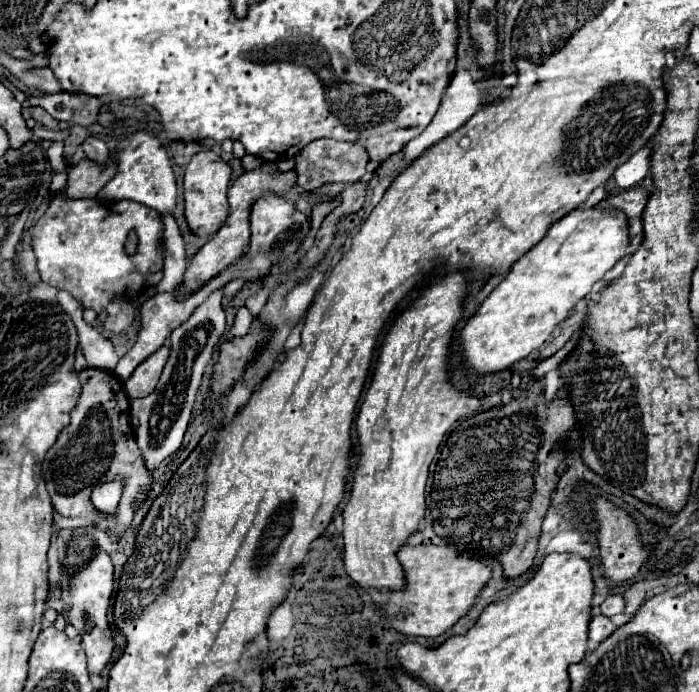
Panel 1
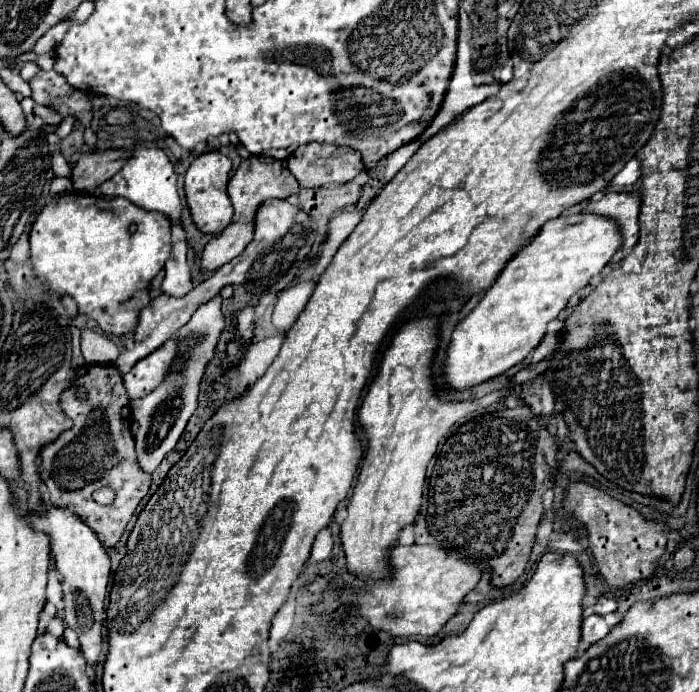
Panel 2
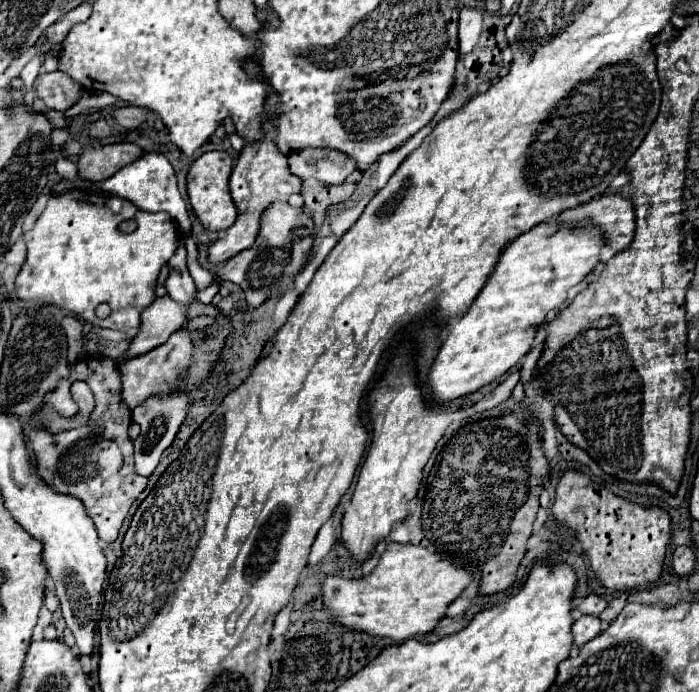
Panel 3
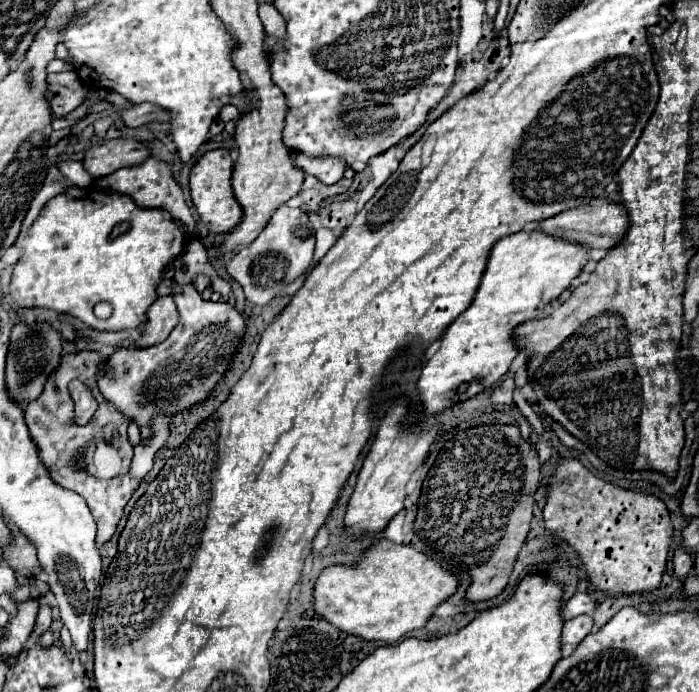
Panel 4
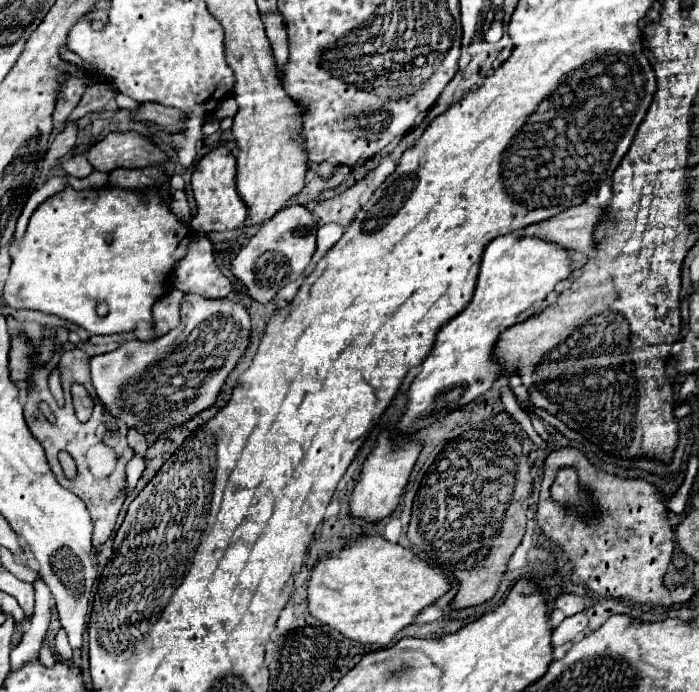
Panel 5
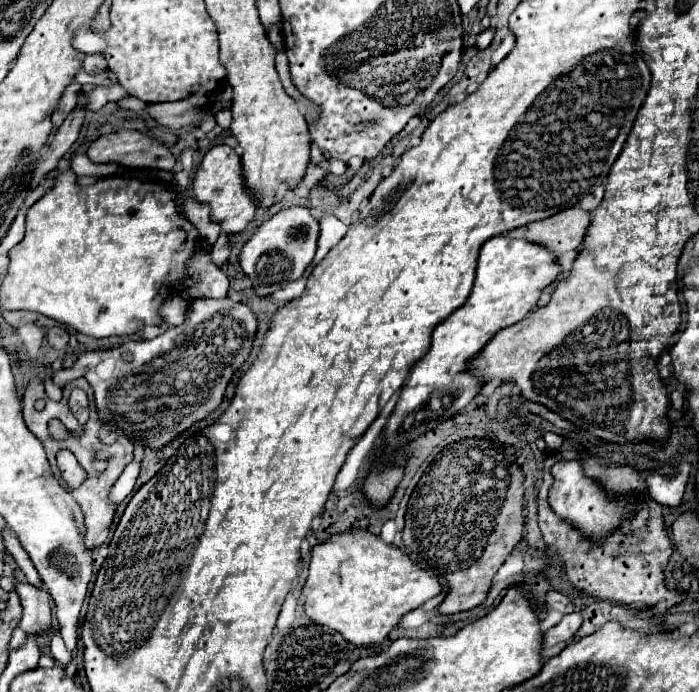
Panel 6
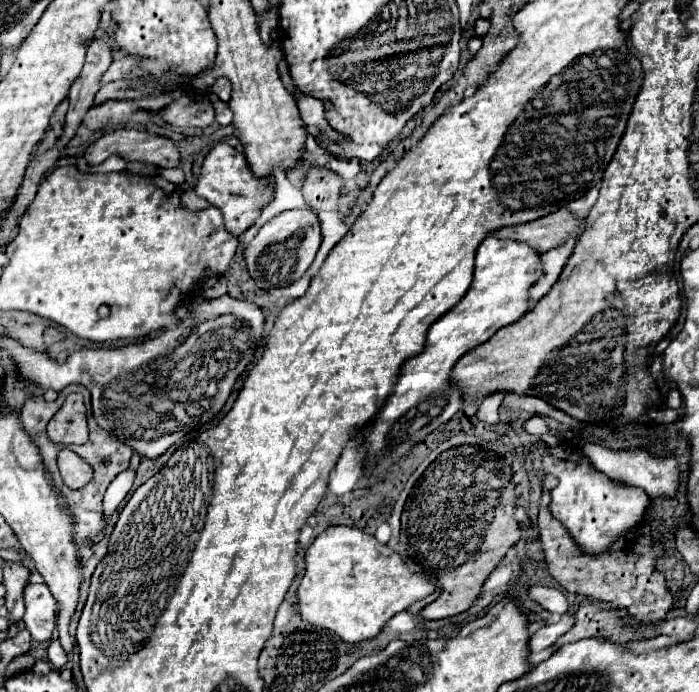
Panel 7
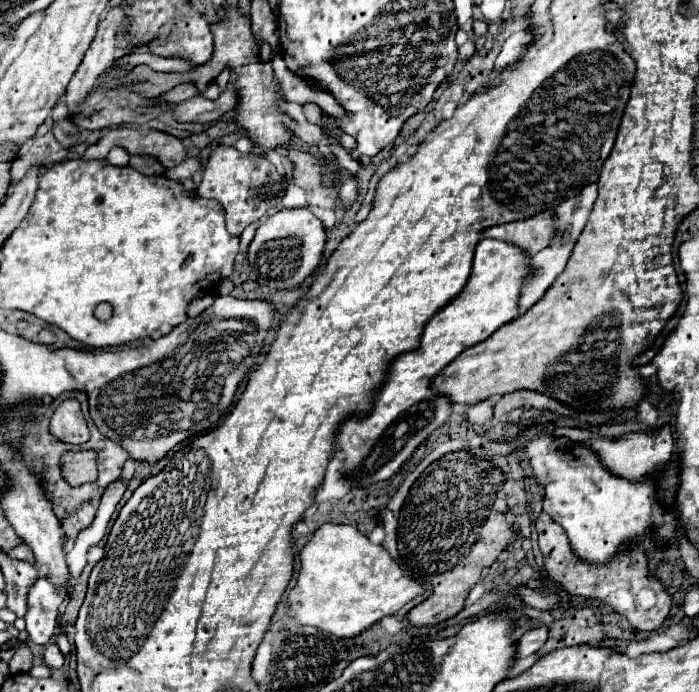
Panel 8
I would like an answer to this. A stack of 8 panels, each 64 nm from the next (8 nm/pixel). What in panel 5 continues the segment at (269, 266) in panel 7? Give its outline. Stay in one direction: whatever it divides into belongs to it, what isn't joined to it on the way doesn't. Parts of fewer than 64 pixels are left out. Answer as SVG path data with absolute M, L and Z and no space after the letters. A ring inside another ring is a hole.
M300 204L284 206L268 222L264 222L258 232L248 240L248 244L238 252L232 262L232 274L242 280L250 296L258 302L270 302L278 288L288 282L298 280L312 260L316 250L316 222L308 208Z

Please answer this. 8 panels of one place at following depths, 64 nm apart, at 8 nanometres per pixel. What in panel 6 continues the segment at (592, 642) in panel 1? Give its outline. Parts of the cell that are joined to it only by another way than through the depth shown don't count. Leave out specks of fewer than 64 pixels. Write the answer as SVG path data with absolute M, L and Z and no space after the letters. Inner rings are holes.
M572 612L566 614L560 624L544 632L542 638L542 656L544 660L558 655L570 642L574 632L580 628L580 614Z

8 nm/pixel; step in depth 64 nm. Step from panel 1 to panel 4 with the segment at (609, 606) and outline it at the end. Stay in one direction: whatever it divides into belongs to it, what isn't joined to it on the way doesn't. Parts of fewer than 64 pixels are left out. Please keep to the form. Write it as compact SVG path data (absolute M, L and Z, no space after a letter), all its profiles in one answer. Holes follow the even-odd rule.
M574 594L570 600L566 600L564 608L568 610L570 616L578 616L578 614L592 614L596 608L596 600L592 600L588 594Z

